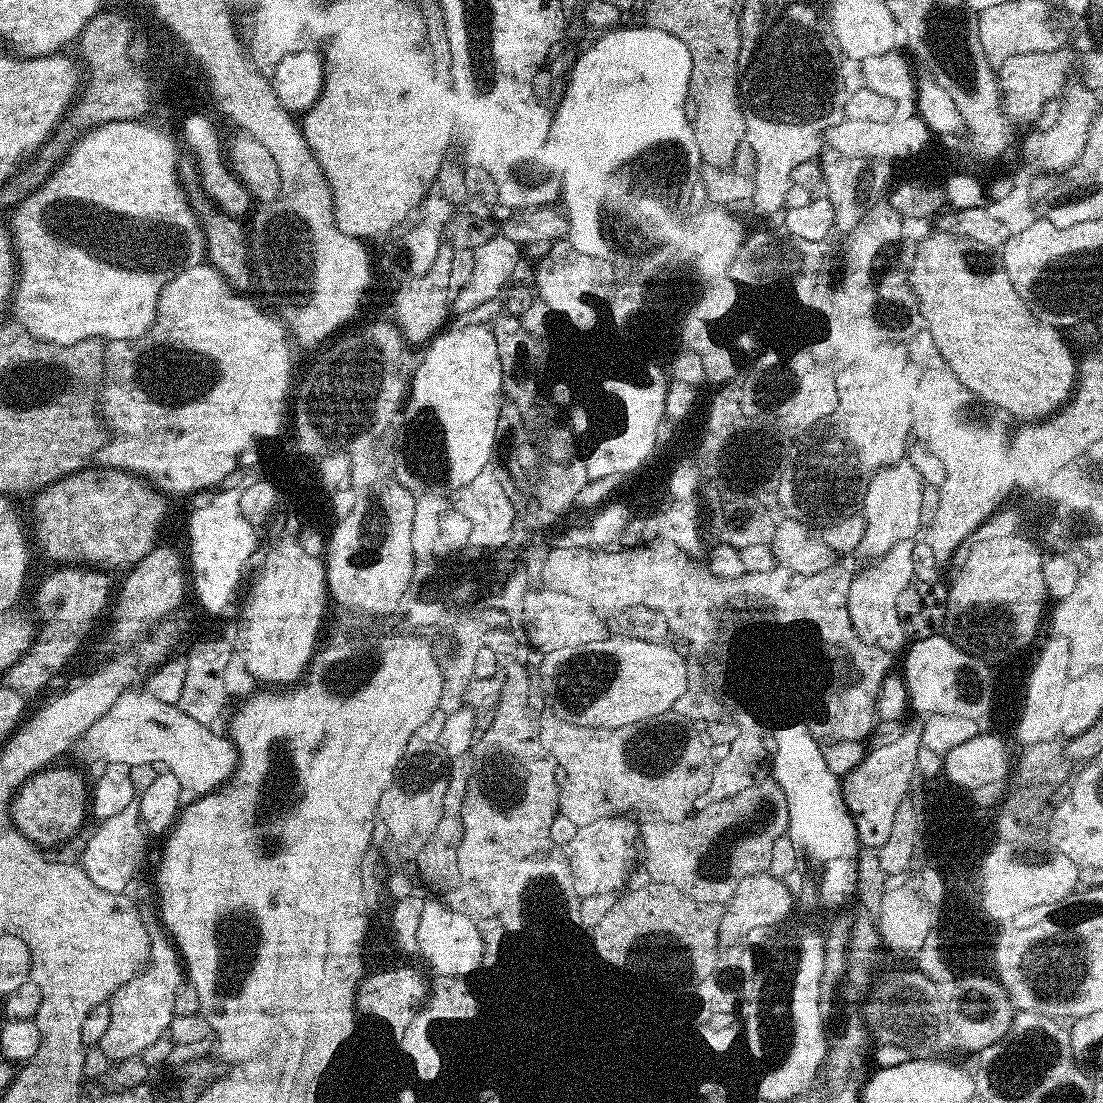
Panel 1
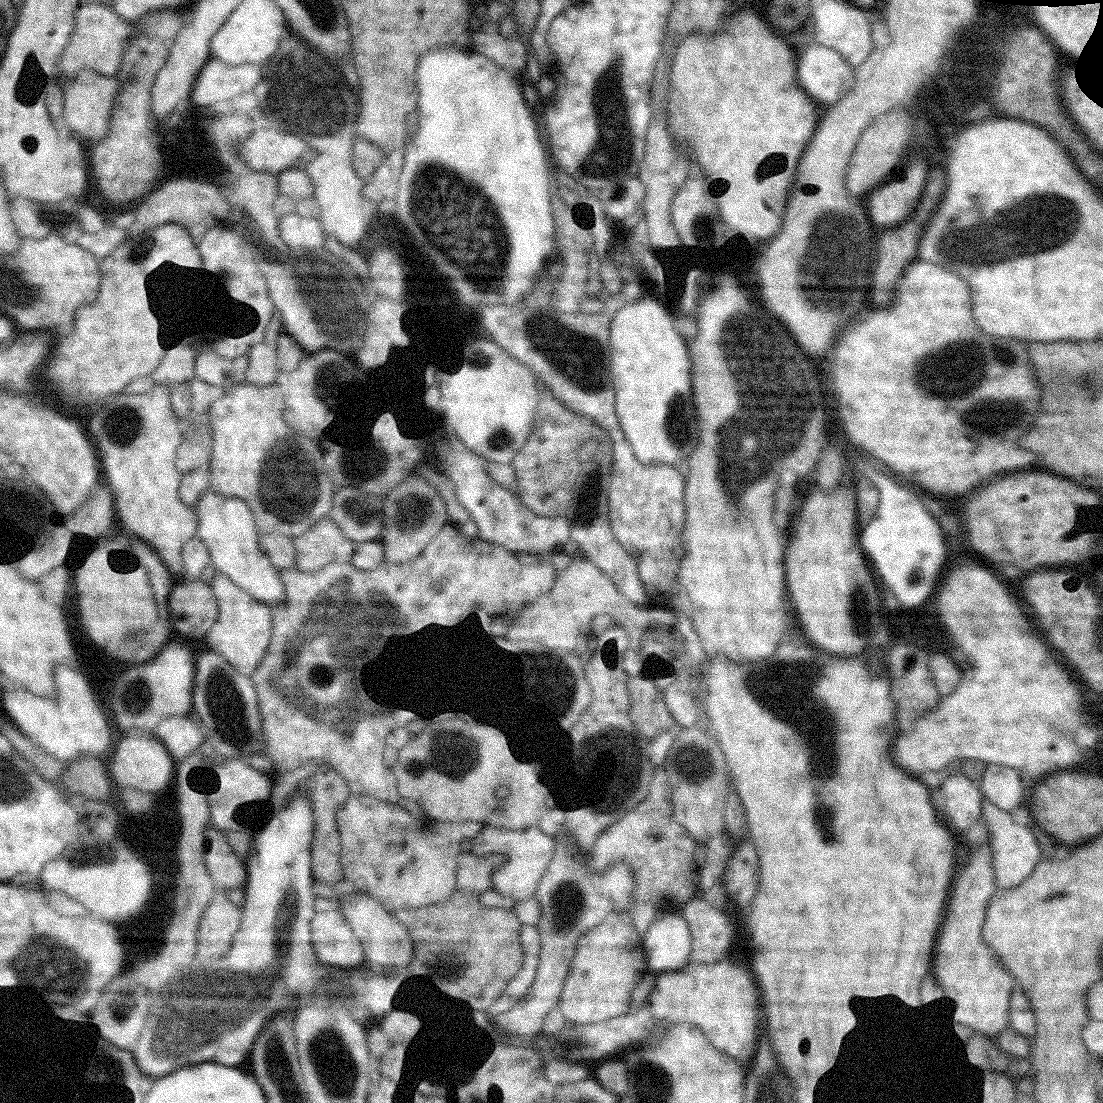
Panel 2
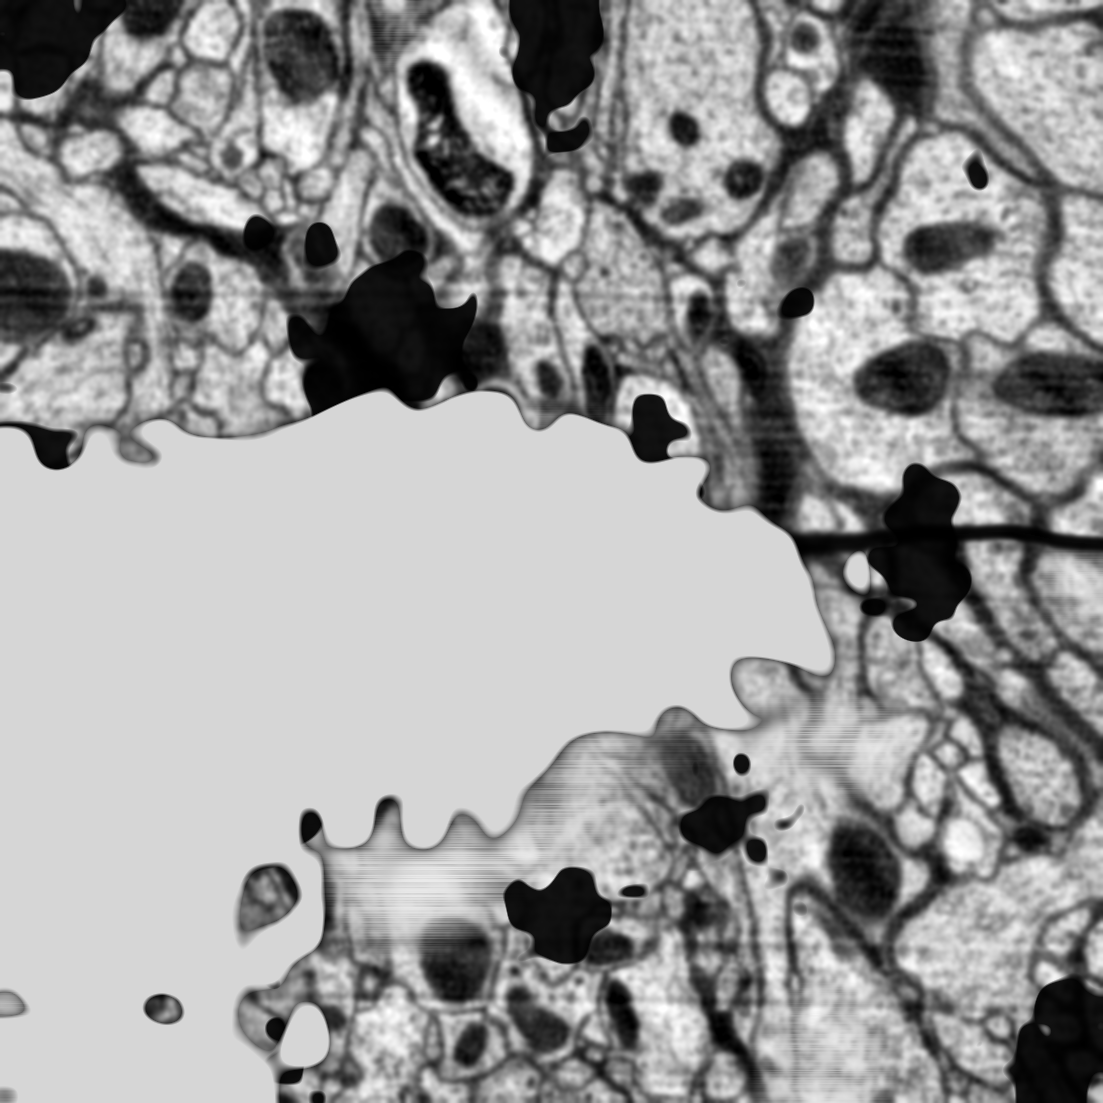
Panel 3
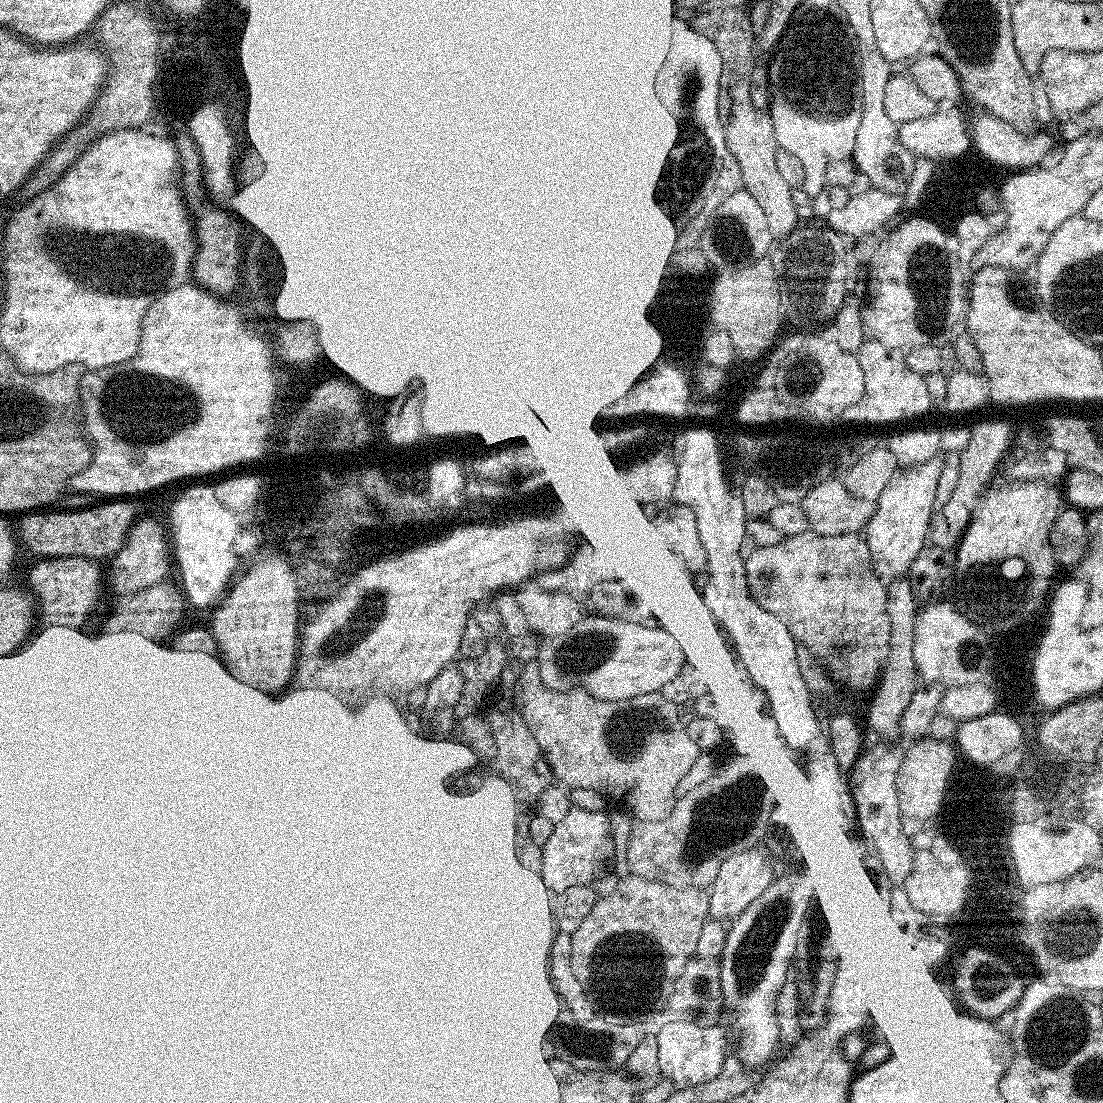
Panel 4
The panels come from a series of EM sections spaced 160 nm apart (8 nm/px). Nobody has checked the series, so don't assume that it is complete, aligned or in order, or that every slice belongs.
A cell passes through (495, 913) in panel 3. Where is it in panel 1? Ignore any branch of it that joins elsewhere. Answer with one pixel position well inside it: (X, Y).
(595, 907)

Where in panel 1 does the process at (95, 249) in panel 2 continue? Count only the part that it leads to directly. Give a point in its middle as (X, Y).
(977, 224)

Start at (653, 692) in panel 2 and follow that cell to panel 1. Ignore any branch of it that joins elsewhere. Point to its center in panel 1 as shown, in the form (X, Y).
(485, 694)

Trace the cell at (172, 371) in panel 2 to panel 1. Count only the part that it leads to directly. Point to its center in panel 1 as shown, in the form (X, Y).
(922, 347)

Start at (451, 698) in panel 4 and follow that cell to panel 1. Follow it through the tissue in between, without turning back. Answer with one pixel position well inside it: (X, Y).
(459, 731)

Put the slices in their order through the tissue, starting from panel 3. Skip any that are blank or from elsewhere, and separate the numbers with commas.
3, 4, 1, 2

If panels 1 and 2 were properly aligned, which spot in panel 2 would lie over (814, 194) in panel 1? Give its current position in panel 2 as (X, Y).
(281, 198)

